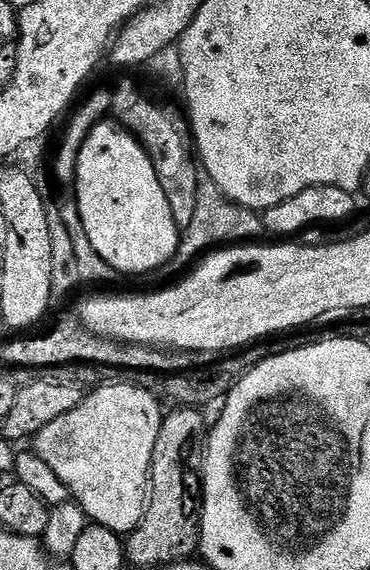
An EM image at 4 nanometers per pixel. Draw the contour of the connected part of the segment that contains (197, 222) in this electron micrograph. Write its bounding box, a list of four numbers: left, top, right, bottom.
[170,170,265,269]

